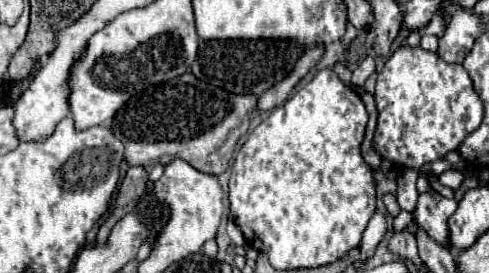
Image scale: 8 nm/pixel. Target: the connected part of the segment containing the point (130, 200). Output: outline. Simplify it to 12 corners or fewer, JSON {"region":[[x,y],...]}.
{"region":[[131,166],[119,188],[115,210],[99,228],[105,244],[115,222],[147,194],[149,172]]}

